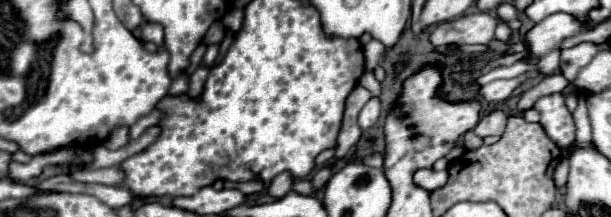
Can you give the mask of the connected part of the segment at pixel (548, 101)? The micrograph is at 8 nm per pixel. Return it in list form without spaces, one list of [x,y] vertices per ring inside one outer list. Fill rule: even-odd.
[[[552,93],[534,103],[534,109],[540,113],[540,125],[546,135],[558,145],[568,147],[574,141],[574,119],[572,113],[564,105],[562,93]]]

